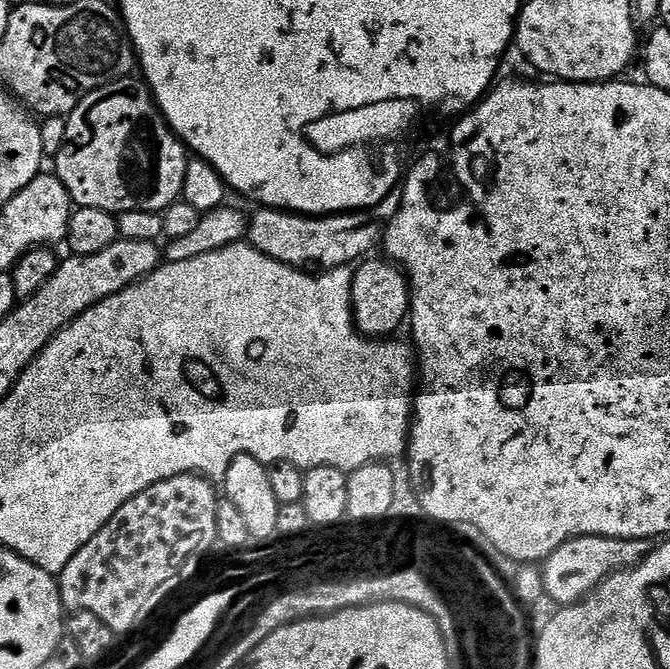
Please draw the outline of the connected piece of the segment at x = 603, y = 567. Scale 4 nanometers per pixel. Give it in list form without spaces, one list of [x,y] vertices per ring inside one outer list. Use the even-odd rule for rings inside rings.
[[[602,536],[568,540],[558,550],[554,550],[546,561],[548,570],[546,569],[543,573],[543,577],[547,599],[552,599],[553,602],[556,603],[556,606],[578,604],[588,593],[593,592],[593,590],[609,576],[610,569],[612,572],[622,572],[624,569],[632,567],[638,559],[636,548],[641,548],[641,553],[647,554],[652,551],[653,547],[654,544],[652,540],[641,540],[639,544],[637,544],[635,540],[606,540]]]

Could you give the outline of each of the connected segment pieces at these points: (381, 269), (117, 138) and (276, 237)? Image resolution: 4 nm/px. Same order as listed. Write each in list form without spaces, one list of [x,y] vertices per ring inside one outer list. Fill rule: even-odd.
[[[365,259],[355,265],[356,273],[350,276],[350,299],[352,321],[364,336],[369,338],[392,338],[400,327],[405,327],[410,316],[410,285],[408,277],[397,265],[387,259]]]
[[[132,79],[112,80],[109,84],[103,84],[98,90],[86,94],[86,98],[82,98],[82,102],[78,102],[78,106],[66,117],[68,122],[66,126],[66,138],[62,142],[58,154],[54,157],[54,164],[56,164],[54,175],[62,182],[62,186],[66,186],[68,197],[72,199],[73,205],[76,208],[97,208],[98,210],[106,210],[113,214],[129,212],[130,210],[163,213],[165,208],[169,208],[169,206],[175,204],[184,195],[186,166],[190,159],[189,153],[178,139],[176,133],[168,127],[167,122],[160,115],[160,109],[157,108],[156,101],[152,99],[152,93],[149,92],[147,84],[141,82],[139,79],[136,79],[137,81]]]
[[[263,206],[255,210],[256,213],[248,216],[247,243],[279,264],[301,270],[315,270],[317,273],[340,270],[343,264],[352,266],[363,261],[371,253],[368,251],[375,244],[377,247],[381,243],[386,227],[383,219],[375,220],[372,217],[375,215],[364,210],[326,216],[305,216]]]

